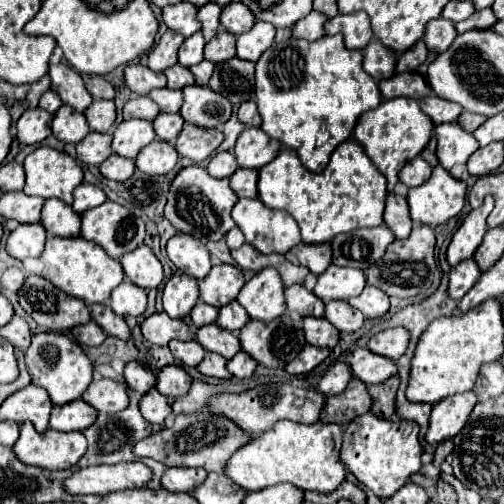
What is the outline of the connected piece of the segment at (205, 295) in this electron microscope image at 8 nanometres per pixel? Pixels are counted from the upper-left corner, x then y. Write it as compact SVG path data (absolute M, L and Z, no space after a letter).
M215 264L209 270L209 274L199 282L201 300L221 308L237 298L243 284L245 284L245 276L241 268L231 264Z

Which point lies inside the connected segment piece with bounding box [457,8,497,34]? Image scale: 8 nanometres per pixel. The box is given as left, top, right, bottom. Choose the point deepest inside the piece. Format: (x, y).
(485, 18)

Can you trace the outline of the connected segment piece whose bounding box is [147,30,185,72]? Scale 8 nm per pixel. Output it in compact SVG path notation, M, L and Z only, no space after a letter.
M167 30L163 34L161 42L149 52L147 66L155 72L161 72L161 70L167 70L169 66L177 64L177 50L183 42L185 42L185 36L173 32L173 30Z

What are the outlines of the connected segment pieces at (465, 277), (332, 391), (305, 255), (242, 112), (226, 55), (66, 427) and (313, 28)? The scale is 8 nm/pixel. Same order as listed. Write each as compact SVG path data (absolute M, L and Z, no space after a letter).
M469 258L459 266L453 266L449 272L449 284L447 284L449 298L461 300L465 292L479 280L479 276L481 276L481 270L477 270L473 258Z
M335 362L327 370L327 374L317 382L315 390L323 396L335 396L335 394L341 394L345 390L349 380L351 380L351 374L347 374L347 364Z
M303 244L301 252L297 254L297 260L301 266L309 268L313 274L323 274L327 266L331 264L331 244Z
M243 102L239 106L239 120L245 124L245 126L261 126L261 116L257 112L257 104L255 102Z
M219 28L219 32L215 34L215 38L211 42L207 42L207 50L205 50L205 58L211 62L227 62L231 60L237 50L235 50L235 34L227 32L225 28Z
M75 400L71 404L53 406L51 410L51 428L59 432L71 432L79 430L83 432L87 426L91 426L97 418L97 410L91 408L83 400Z
M311 12L305 18L301 18L295 26L293 26L293 36L295 38L305 38L305 40L319 40L321 36L325 36L323 24L325 24L327 16L321 12Z

